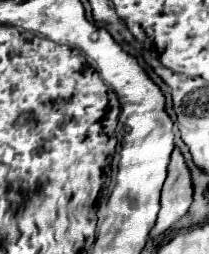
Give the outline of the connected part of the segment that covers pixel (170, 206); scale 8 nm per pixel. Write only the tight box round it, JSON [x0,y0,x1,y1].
[150,148,192,238]

